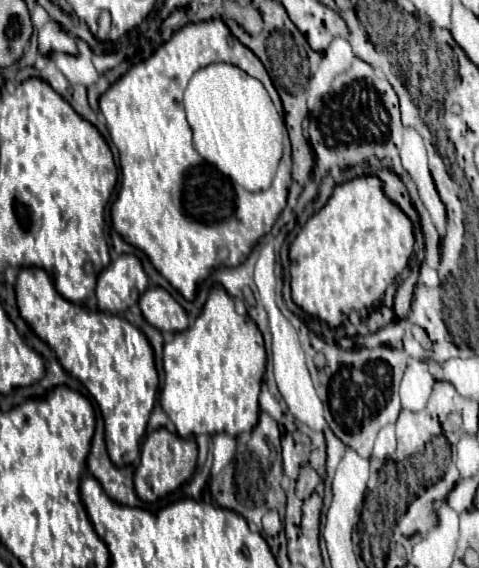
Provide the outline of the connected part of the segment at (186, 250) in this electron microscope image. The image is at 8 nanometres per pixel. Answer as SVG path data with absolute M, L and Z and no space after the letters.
M208 19L200 23L188 23L178 29L170 41L166 41L160 49L152 53L152 57L144 63L134 65L124 77L120 77L110 89L100 97L100 111L106 119L108 133L112 143L120 153L120 169L122 169L122 187L118 199L112 205L112 225L122 235L126 243L146 253L154 269L168 279L168 283L186 299L194 301L198 287L206 281L206 277L218 267L236 267L246 261L256 241L270 233L276 217L286 207L288 187L292 183L290 177L290 141L284 139L284 157L280 161L278 173L272 181L272 187L266 191L246 191L228 177L224 177L218 169L204 165L204 159L192 147L192 129L188 127L182 93L194 71L206 67L210 63L232 63L256 77L266 91L270 93L278 111L282 111L280 97L266 73L262 61L244 47L226 27L222 19Z

